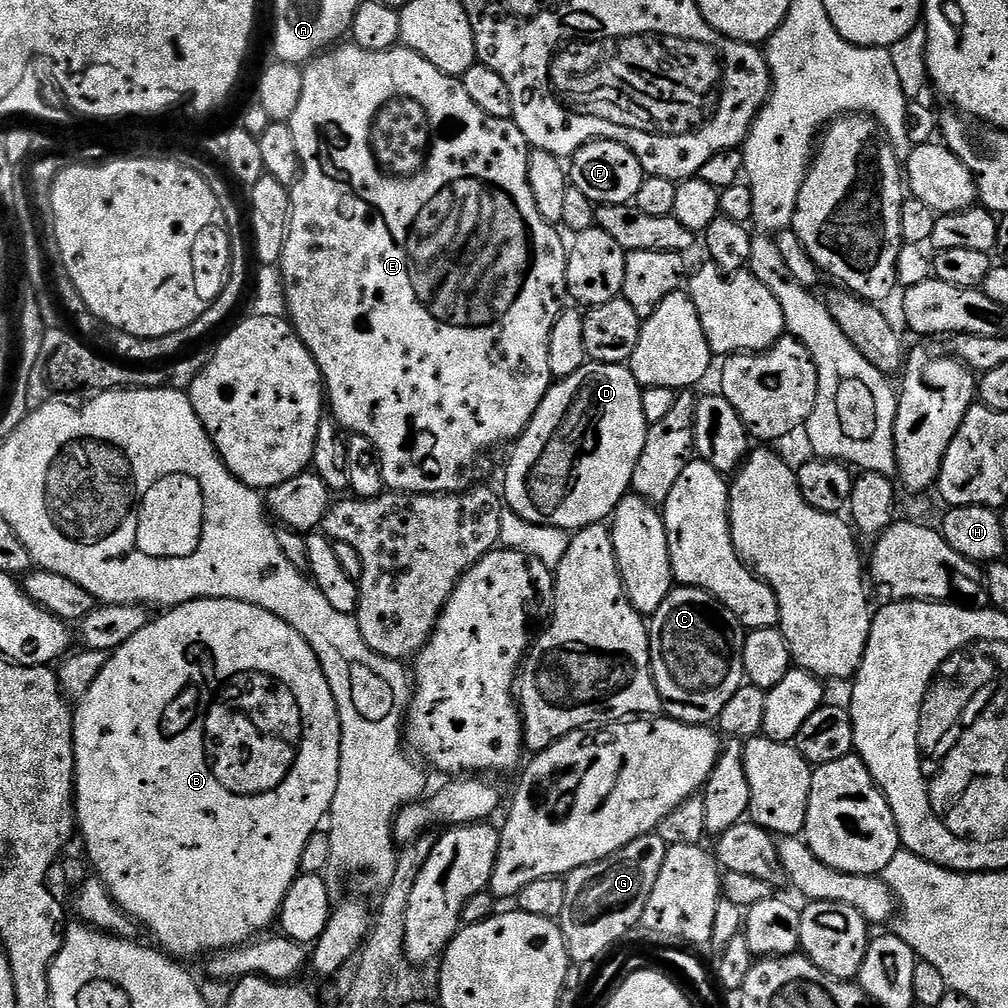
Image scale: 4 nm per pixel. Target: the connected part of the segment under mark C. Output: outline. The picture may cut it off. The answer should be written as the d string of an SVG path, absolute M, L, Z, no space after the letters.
M676 586L666 598L666 602L662 602L662 606L658 606L656 613L647 621L647 626L652 677L660 695L663 715L669 720L701 726L719 721L722 706L726 706L726 702L730 702L730 698L734 698L734 694L746 683L744 674L746 629L739 618L709 592L703 592L701 588Z

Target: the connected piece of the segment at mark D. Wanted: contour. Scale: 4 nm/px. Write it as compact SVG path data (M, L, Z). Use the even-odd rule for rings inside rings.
M585 363L584 367L579 368L574 374L557 379L553 383L546 398L542 398L542 406L538 406L534 418L528 423L520 439L511 445L512 457L508 460L508 469L504 472L504 488L502 487L502 499L505 505L512 508L514 514L518 514L518 518L522 518L526 522L534 522L538 526L554 526L569 534L591 524L607 521L615 512L620 499L629 495L634 466L638 466L638 457L642 455L642 446L646 446L646 434L649 427L646 422L646 414L642 414L642 389L632 371L623 364Z

